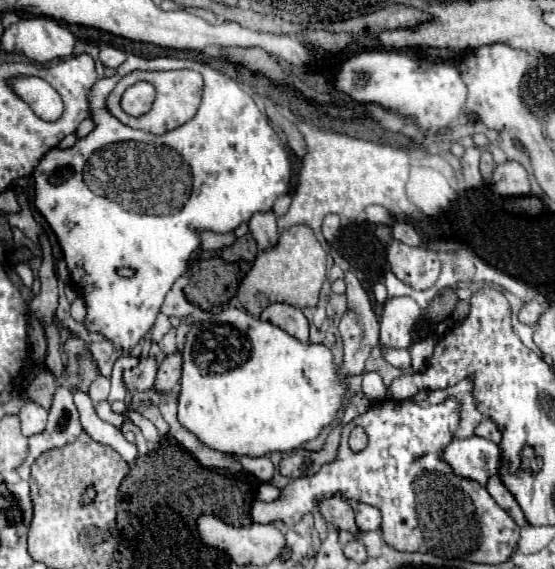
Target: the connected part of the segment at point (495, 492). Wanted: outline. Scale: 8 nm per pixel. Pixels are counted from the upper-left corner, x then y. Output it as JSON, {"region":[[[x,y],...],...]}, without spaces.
{"region":[[[491,476],[485,488],[487,488],[487,492],[491,494],[491,498],[493,498],[519,526],[527,526],[527,522],[525,522],[525,518],[523,518],[523,510],[519,508],[519,504],[517,504],[515,498],[511,496],[511,492],[501,484],[499,476]]]}

